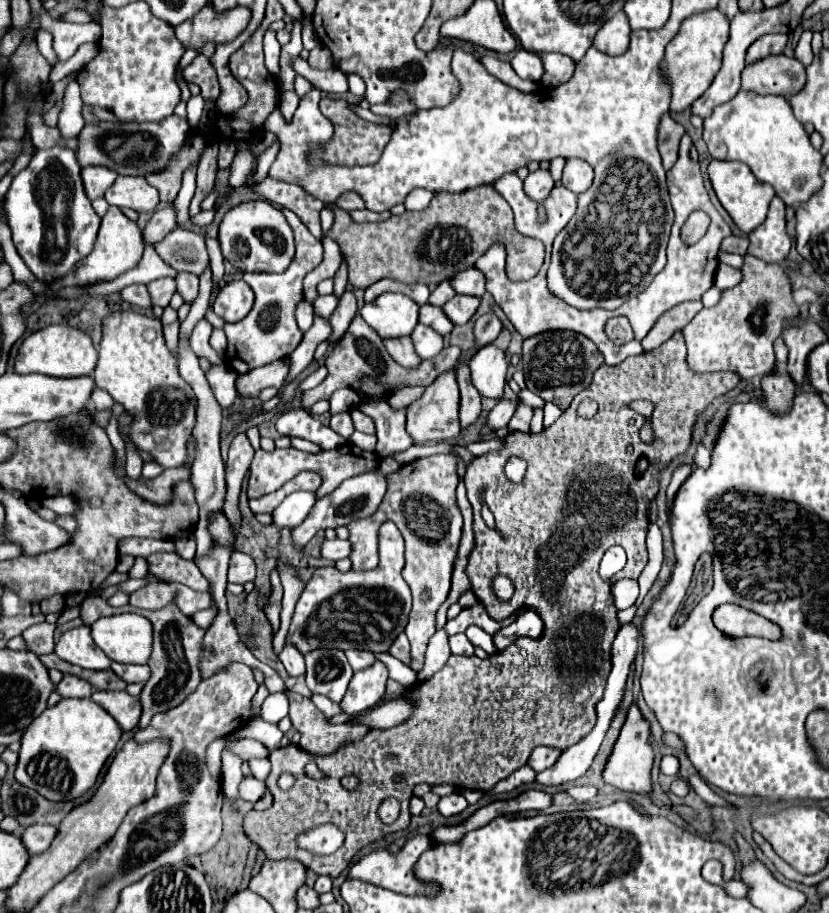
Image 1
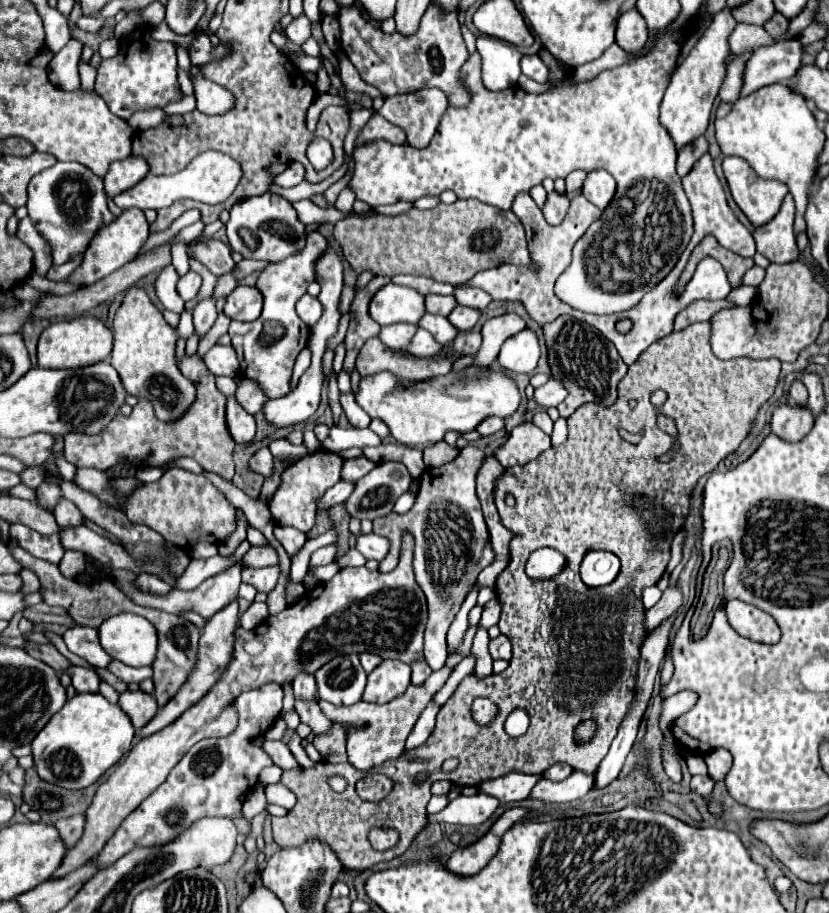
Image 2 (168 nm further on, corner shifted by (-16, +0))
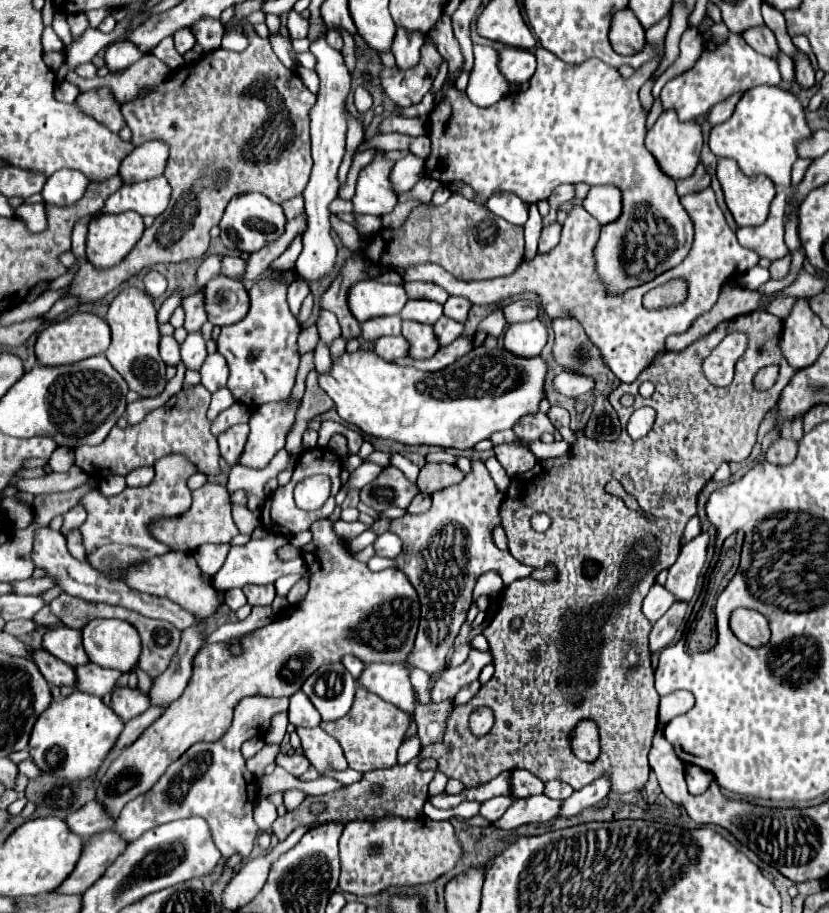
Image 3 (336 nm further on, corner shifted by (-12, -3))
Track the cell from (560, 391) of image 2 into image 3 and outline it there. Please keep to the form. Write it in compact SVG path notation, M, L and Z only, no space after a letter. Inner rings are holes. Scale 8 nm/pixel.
M560 372L554 382L552 382L554 390L566 398L580 398L582 394L592 390L592 378L588 376L578 376L572 372Z

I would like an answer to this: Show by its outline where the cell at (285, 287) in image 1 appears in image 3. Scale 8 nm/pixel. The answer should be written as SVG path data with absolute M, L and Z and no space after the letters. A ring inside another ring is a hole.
M272 270L266 278L258 280L250 290L250 312L242 322L224 326L218 336L218 352L230 366L228 388L234 398L248 408L262 406L266 402L284 400L292 394L296 370L300 364L298 334L300 324L292 316L286 304L288 284L282 280L286 270Z

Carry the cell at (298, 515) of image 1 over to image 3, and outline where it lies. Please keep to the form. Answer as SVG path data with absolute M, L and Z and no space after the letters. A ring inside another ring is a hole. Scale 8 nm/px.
M364 462L362 466L358 466L356 470L350 472L350 478L348 478L348 482L344 484L344 490L346 490L346 492L350 492L350 490L360 490L360 488L366 486L368 482L372 482L372 480L376 478L376 474L380 474L380 470L382 470L380 466Z

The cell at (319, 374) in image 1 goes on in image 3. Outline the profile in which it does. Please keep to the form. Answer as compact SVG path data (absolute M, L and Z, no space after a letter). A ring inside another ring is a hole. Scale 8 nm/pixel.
M322 310L320 312L320 318L318 318L318 332L320 332L320 340L324 340L326 346L332 346L332 342L336 338L340 338L340 324L336 320L336 316L328 310Z

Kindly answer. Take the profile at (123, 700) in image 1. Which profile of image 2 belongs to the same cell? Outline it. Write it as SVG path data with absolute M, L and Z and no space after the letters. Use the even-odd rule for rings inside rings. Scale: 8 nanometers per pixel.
M124 691L120 693L120 701L118 701L120 709L130 717L134 729L142 729L148 719L152 719L158 711L156 699L150 693L144 691Z

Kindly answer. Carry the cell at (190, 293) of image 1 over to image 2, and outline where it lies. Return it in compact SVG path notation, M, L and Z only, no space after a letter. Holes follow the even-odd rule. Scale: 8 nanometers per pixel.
M212 297L210 299L204 299L196 309L194 309L194 331L196 331L196 335L202 339L208 331L210 331L210 327L214 325L214 321L216 321L216 303L212 301Z

